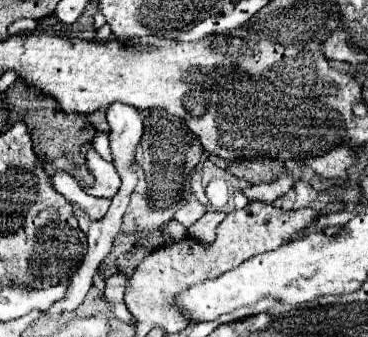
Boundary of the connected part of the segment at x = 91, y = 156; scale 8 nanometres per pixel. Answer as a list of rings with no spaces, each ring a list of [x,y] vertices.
[[[92,148],[92,150],[88,150],[88,168],[94,174],[96,182],[92,188],[84,188],[84,190],[98,198],[112,198],[120,186],[120,176],[118,176],[114,164],[100,158],[100,154]]]

